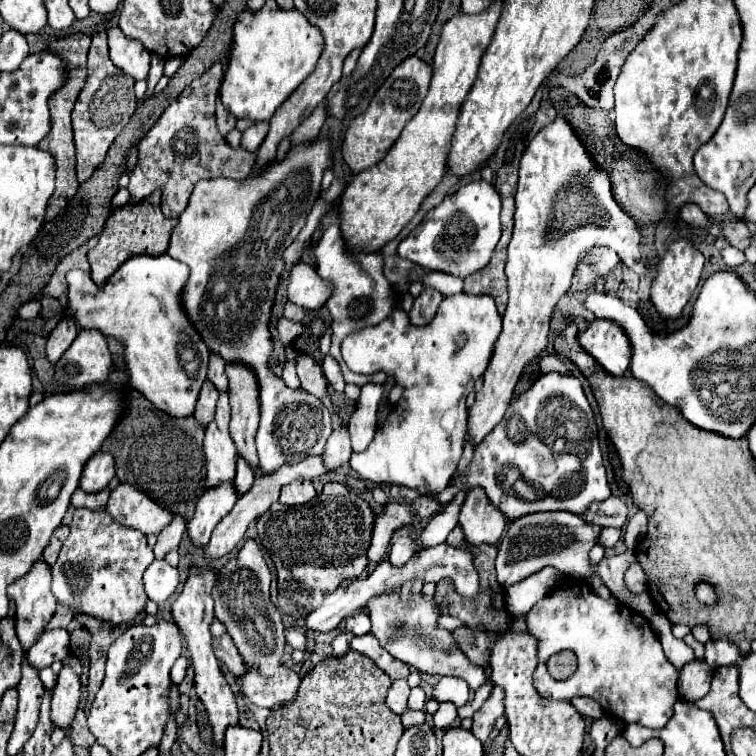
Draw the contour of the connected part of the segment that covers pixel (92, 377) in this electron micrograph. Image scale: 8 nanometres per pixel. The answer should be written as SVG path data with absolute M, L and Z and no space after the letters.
M98 329L80 331L70 349L56 363L56 379L72 387L104 383L112 367L114 363L106 337Z

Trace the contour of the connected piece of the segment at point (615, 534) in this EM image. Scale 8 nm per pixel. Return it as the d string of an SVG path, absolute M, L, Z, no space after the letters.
M606 527L606 529L602 529L598 543L600 543L600 545L602 545L602 543L606 543L606 547L614 547L620 539L622 539L622 529Z

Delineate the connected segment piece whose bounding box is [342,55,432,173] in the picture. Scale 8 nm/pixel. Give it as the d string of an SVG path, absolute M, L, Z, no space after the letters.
M410 55L392 71L392 75L386 79L386 83L382 83L382 87L376 91L374 99L370 101L370 107L358 119L354 119L354 123L350 123L350 127L344 135L342 155L344 155L344 161L348 163L348 167L352 169L352 173L360 173L360 171L372 167L386 155L386 151L392 147L392 143L402 133L404 125L420 109L422 99L426 97L426 91L428 91L430 77L432 77L432 67L426 61L422 61L420 57Z

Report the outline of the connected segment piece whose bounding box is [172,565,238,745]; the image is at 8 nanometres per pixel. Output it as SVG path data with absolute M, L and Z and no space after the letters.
M190 567L188 573L188 581L182 589L182 593L178 595L178 599L172 603L172 617L176 621L176 625L180 627L182 635L184 635L184 643L186 643L186 651L190 657L190 663L194 667L194 687L196 687L196 695L200 697L200 701L204 703L206 711L208 711L208 719L210 725L214 729L214 741L216 745L222 745L224 739L224 731L230 725L238 723L238 709L236 709L236 699L234 693L230 689L230 685L226 683L222 671L220 671L220 663L212 651L212 633L210 633L210 623L214 621L214 603L210 597L210 591L214 587L216 581L216 573L214 569L204 569L198 571L198 567Z

